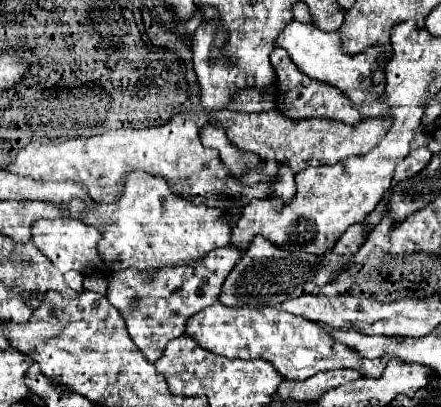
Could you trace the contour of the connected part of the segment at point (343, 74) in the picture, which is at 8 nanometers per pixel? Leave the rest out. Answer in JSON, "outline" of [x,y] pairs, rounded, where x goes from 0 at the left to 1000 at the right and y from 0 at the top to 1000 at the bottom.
{"outline":[[[660,49],[646,74],[633,84],[624,113],[637,113],[655,128],[660,147],[673,157],[683,177],[696,187],[751,206],[769,216],[796,256],[814,270],[823,290],[864,290],[878,275],[878,251],[868,251],[873,231],[873,167],[850,162],[859,138],[868,133],[864,113],[846,113],[819,133],[787,133],[773,118],[773,84],[760,79],[732,79],[714,59],[687,59],[673,49]]]}

